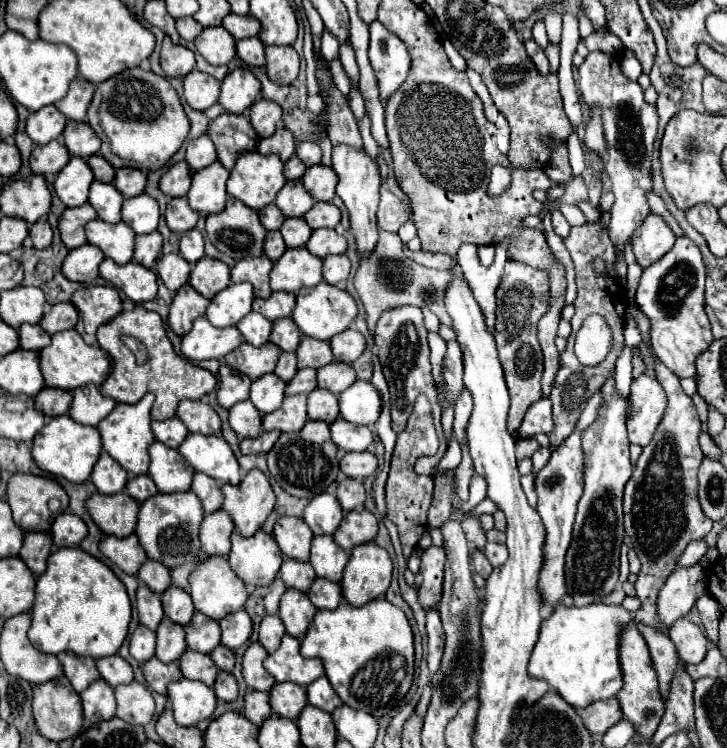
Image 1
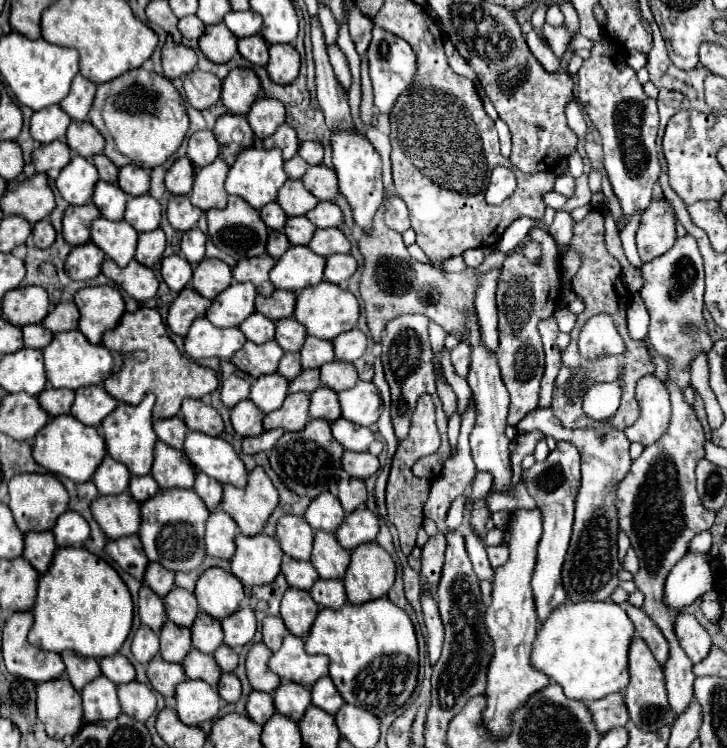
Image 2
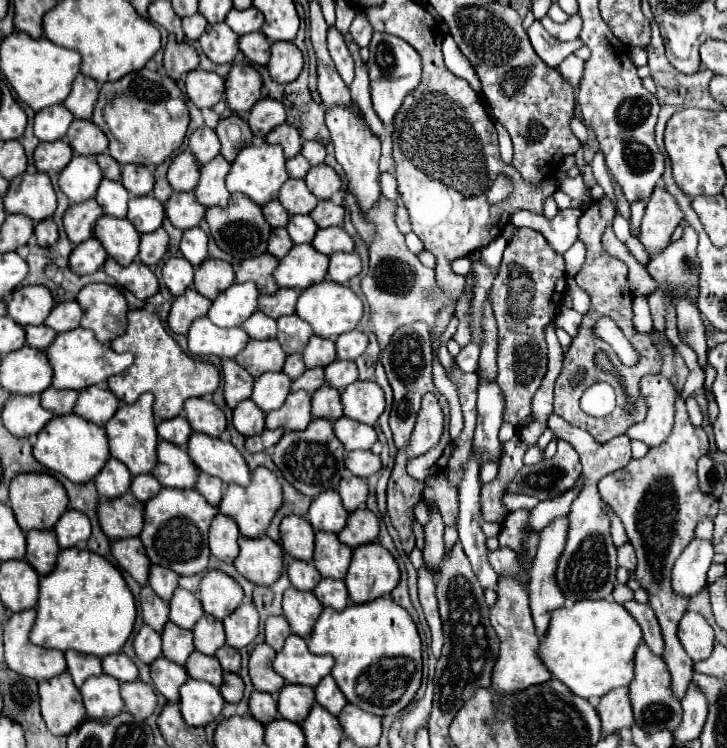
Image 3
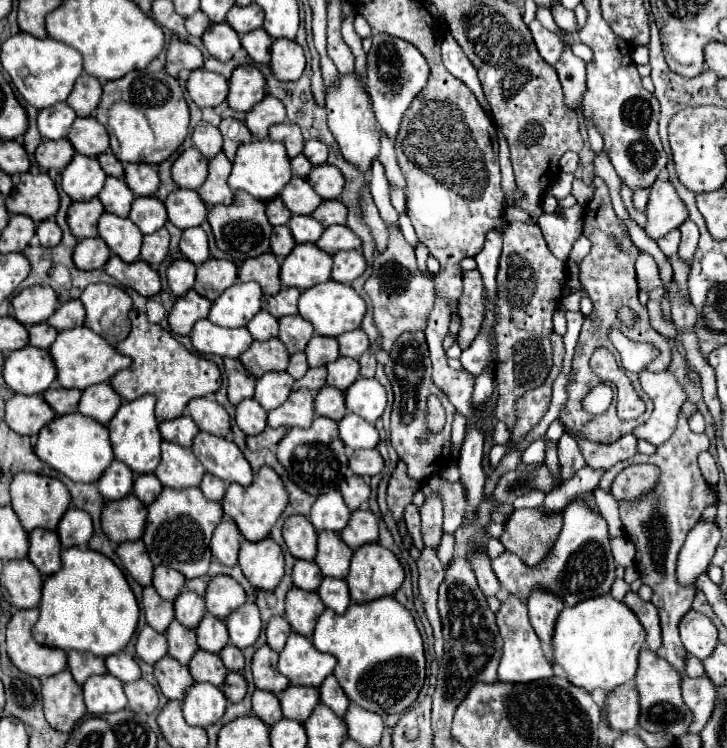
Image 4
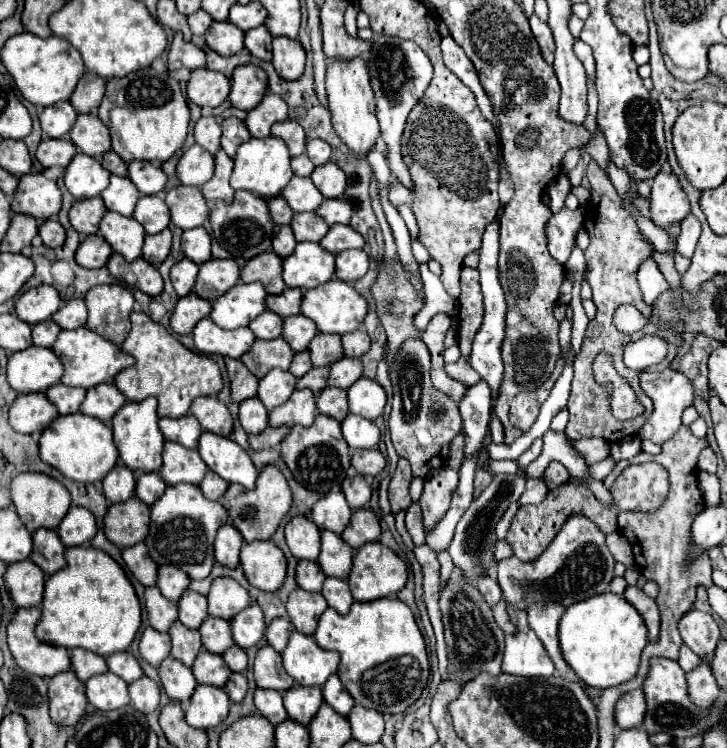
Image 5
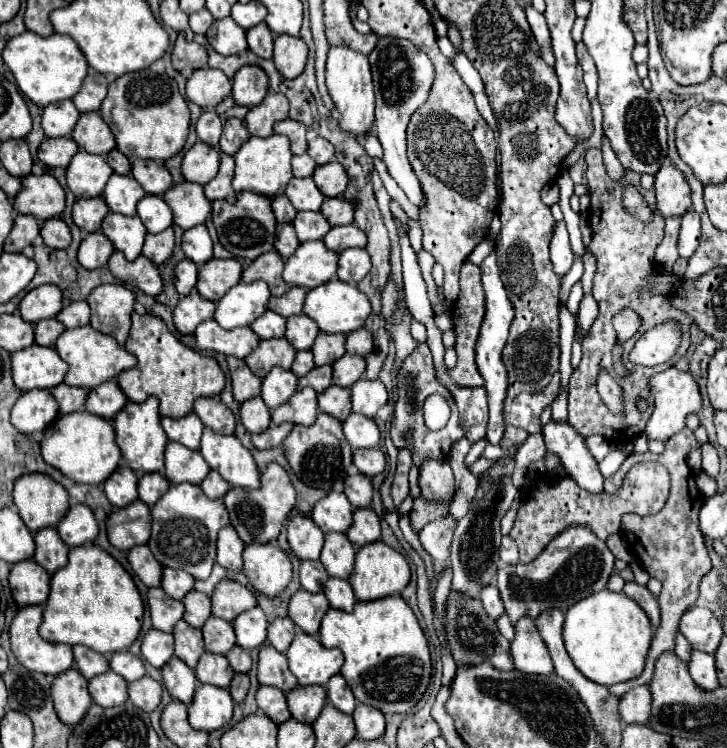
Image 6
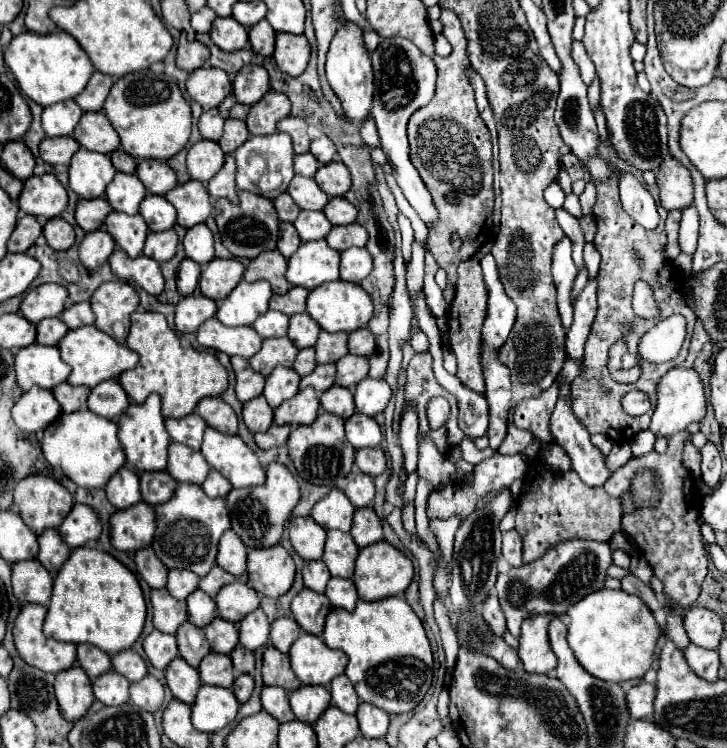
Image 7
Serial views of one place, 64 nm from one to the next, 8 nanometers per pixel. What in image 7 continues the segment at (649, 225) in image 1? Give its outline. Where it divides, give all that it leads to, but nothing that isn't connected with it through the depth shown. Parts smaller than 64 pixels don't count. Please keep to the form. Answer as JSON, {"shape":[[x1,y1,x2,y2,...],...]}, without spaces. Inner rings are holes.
{"shape":[[674,158,664,160,656,174,660,204,670,210,684,210,692,204,692,178,690,172]]}

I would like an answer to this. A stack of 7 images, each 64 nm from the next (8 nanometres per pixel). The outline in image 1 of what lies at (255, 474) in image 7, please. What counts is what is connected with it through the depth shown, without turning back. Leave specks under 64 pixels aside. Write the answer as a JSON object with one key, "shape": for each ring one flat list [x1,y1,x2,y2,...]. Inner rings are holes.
{"shape":[[188,434,178,452,196,472,204,472,220,484,240,482,238,460,222,436]]}

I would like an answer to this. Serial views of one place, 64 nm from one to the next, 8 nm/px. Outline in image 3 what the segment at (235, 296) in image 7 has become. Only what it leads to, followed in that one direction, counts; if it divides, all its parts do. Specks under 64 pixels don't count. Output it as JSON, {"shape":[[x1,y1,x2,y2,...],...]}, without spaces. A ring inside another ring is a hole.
{"shape":[[234,282,228,290,224,290,208,310,208,318,222,328,242,326,246,318,256,312,258,306,258,290,256,284]]}

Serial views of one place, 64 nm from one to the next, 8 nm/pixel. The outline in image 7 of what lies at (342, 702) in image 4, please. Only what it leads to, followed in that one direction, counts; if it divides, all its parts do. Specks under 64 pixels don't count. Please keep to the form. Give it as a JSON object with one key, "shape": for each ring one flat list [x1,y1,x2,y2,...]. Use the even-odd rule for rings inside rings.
{"shape":[[340,674,340,676,336,676,336,678,330,682,330,696,332,696,332,704,338,706,342,712,346,712,346,714,356,714,358,696,356,696,352,684,348,682,346,674]]}

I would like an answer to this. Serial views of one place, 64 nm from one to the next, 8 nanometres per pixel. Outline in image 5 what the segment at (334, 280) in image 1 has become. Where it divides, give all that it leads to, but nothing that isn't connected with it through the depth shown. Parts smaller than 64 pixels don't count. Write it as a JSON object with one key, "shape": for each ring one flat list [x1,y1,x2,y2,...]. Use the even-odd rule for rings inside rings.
{"shape":[[344,250,336,254,336,268,334,276,342,282,354,284,368,272,368,256,364,250]]}

